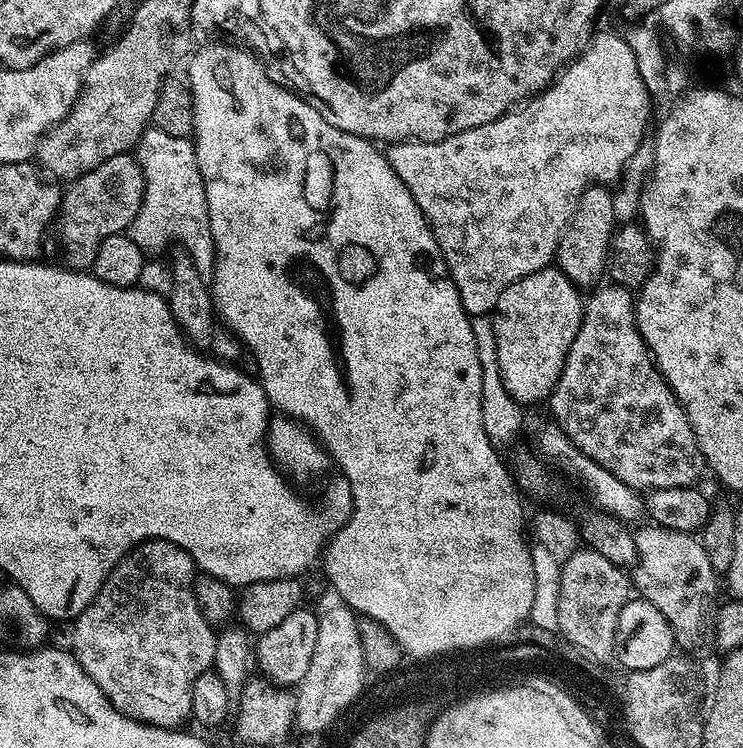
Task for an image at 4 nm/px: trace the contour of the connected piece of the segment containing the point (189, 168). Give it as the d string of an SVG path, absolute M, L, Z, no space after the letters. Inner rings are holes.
M149 126L140 135L134 155L144 175L144 200L140 213L132 220L130 235L145 253L160 252L171 244L181 244L191 263L205 278L211 277L216 262L216 247L210 230L204 179L198 166L195 143L187 136L166 134Z

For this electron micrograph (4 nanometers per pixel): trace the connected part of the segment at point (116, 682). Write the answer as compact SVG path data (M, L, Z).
M149 540L143 544L137 545L132 554L126 556L117 565L114 571L108 576L99 595L95 601L90 604L78 616L73 623L74 627L74 646L73 653L80 665L87 670L92 678L99 684L99 688L107 695L107 698L116 708L144 724L156 725L159 728L176 728L184 720L191 717L193 706L194 682L206 671L209 671L216 659L216 632L213 625L207 622L205 615L202 614L198 606L195 582L198 575L198 569L193 562L189 552L182 550L176 543L170 543L168 540Z

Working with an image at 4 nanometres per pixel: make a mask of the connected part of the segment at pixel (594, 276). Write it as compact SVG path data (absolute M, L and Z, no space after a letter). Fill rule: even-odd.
M593 186L586 189L566 230L560 235L560 244L556 248L554 257L560 271L564 272L566 278L570 278L577 288L588 290L605 279L603 276L606 276L606 269L610 264L613 236L617 233L617 229L618 221L612 201L612 192L604 186Z

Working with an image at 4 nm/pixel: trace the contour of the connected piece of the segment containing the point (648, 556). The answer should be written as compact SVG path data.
M651 522L645 523L645 525L645 528L637 527L634 532L636 537L635 591L637 588L640 591L637 593L643 599L654 602L654 606L658 606L658 610L662 610L662 614L666 614L672 627L672 633L676 635L676 648L681 653L696 654L692 652L704 652L707 648L711 649L716 642L714 626L716 625L716 609L718 607L718 599L716 600L718 574L711 568L706 550L703 549L701 541L693 533L670 530L663 528L661 524Z

